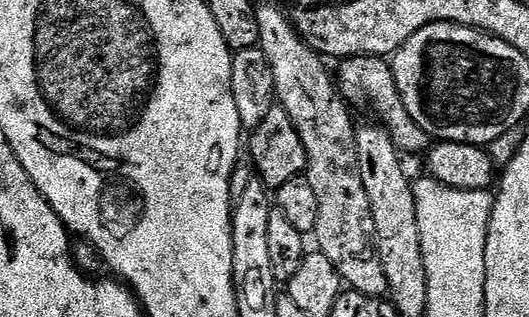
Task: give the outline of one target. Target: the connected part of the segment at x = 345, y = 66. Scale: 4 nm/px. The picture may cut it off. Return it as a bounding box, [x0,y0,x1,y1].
[335,58,430,155]

